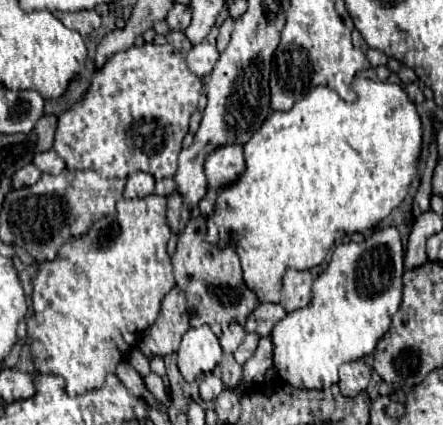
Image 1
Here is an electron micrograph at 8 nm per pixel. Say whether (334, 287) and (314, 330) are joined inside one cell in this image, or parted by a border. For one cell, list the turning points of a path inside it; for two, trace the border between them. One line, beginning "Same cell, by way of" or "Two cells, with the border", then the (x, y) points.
Same cell, by way of (329, 309)

